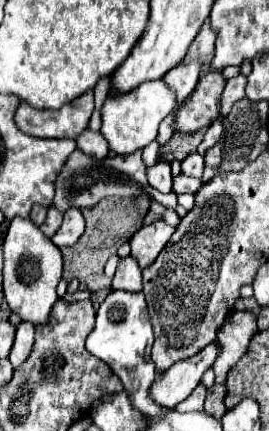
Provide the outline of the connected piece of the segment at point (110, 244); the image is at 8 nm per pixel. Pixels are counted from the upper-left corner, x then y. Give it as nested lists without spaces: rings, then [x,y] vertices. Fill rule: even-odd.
[[[141,192],[137,198],[109,196],[109,198],[103,198],[99,204],[95,204],[93,208],[83,208],[81,212],[87,222],[83,236],[79,238],[79,242],[75,246],[67,246],[61,250],[63,258],[65,258],[63,278],[67,282],[73,278],[79,278],[79,282],[87,282],[89,290],[107,288],[111,284],[111,280],[105,276],[103,266],[109,260],[109,256],[117,252],[117,246],[125,244],[143,226],[143,218],[149,210],[149,202],[151,202],[151,198],[145,192]]]

